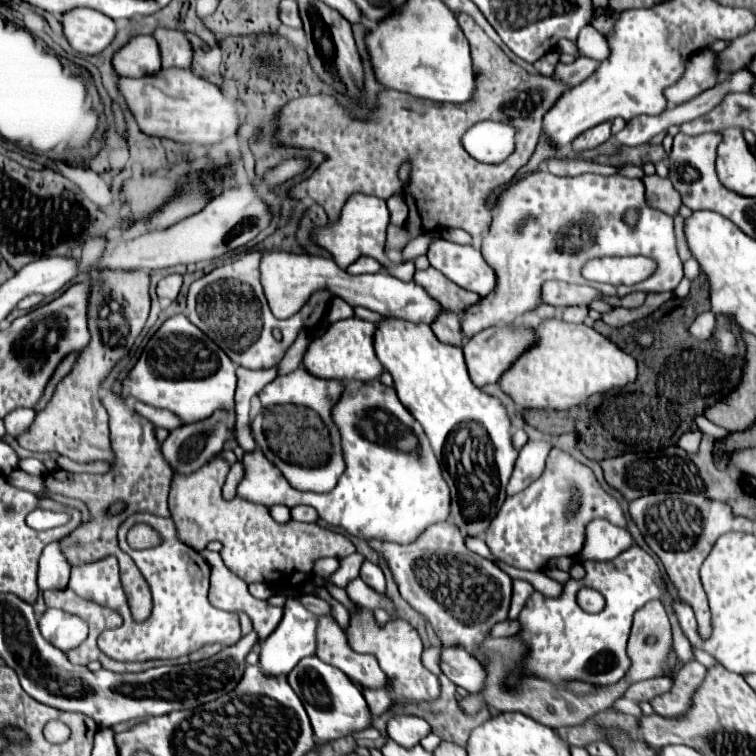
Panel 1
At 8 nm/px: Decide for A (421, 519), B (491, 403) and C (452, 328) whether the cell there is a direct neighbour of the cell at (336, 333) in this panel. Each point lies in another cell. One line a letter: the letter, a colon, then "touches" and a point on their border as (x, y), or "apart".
A: touches (359, 380)
B: touches (374, 348)
C: apart

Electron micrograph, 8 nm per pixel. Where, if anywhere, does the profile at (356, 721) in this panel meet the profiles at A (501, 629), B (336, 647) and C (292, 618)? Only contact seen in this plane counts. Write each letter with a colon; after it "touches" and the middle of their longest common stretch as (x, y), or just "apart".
A: apart
B: touches (339, 669)
C: touches (299, 661)

